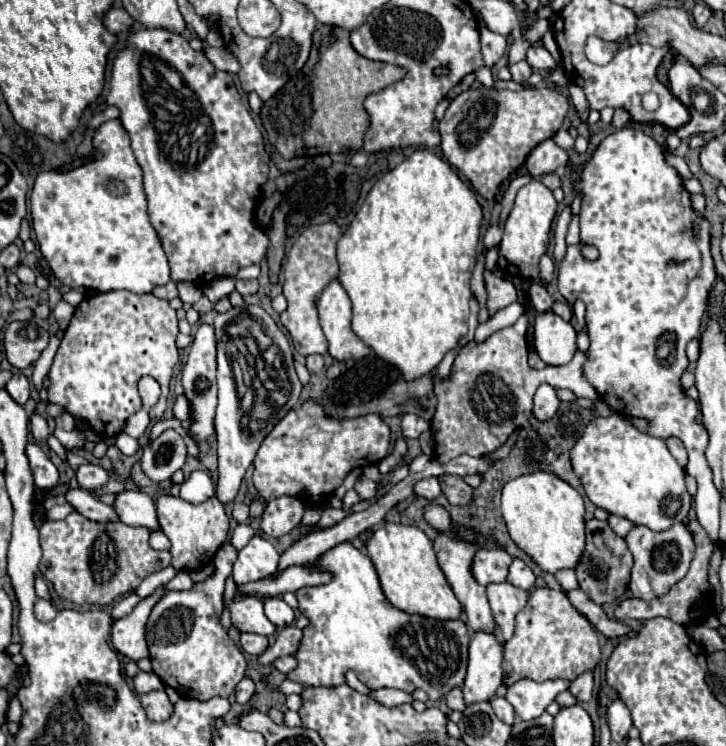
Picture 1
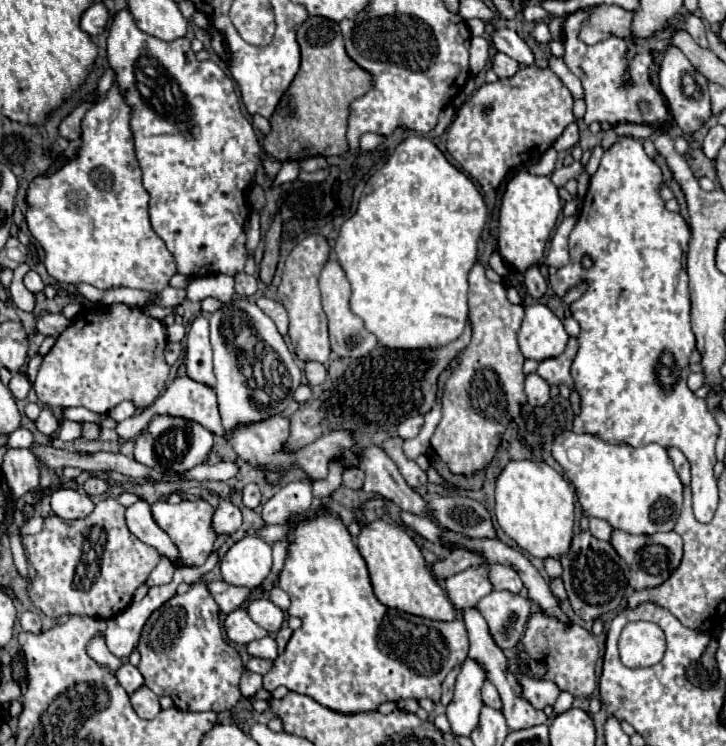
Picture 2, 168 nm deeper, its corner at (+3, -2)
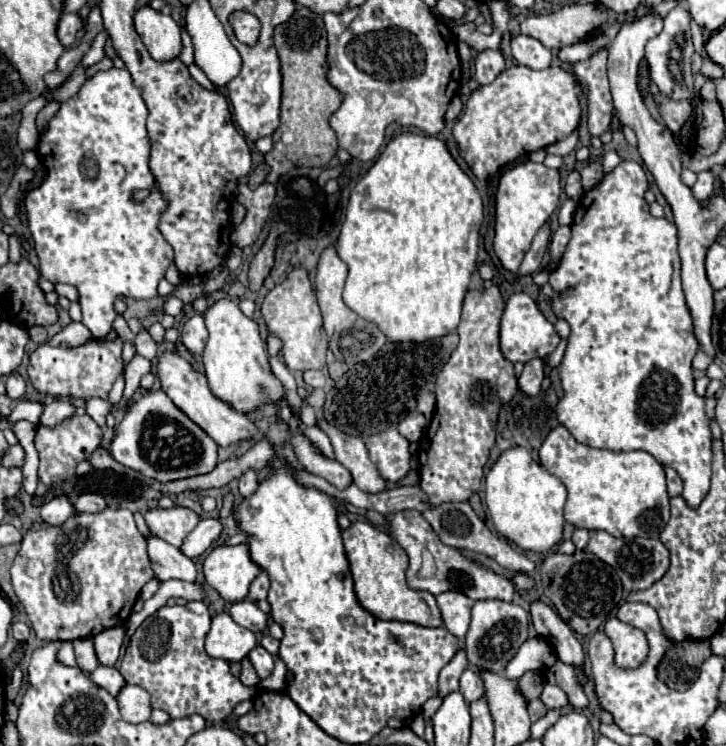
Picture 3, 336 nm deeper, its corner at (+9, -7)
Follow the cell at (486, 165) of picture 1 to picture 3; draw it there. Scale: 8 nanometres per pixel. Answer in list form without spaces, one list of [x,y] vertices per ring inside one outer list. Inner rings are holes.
[[[522,65],[504,69],[492,83],[478,87],[454,125],[460,155],[478,179],[494,177],[500,167],[566,139],[580,127],[582,87],[564,67],[532,71]]]

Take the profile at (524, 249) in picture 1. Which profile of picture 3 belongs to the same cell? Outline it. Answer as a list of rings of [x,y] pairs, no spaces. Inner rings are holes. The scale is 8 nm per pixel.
[[[524,161],[510,169],[506,169],[498,181],[496,191],[496,237],[494,237],[494,251],[500,263],[516,273],[524,253],[530,249],[532,237],[544,225],[544,221],[552,215],[558,207],[560,197],[560,173],[558,169],[548,169],[542,163]]]

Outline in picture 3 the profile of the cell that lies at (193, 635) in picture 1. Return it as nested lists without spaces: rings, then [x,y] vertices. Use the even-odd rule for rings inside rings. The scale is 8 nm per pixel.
[[[190,601],[186,605],[164,605],[130,637],[120,673],[130,685],[144,687],[152,697],[152,707],[170,713],[172,719],[198,713],[206,721],[226,719],[236,703],[252,699],[256,687],[246,687],[238,677],[232,677],[226,661],[212,661],[204,653],[204,637],[210,625],[210,611],[204,601]]]

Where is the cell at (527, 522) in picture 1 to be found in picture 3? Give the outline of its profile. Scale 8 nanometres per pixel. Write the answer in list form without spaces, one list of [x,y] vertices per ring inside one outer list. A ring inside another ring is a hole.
[[[510,447],[500,453],[486,475],[486,505],[494,527],[508,541],[514,541],[524,551],[546,553],[562,539],[566,487],[542,465],[538,465],[524,447]]]

